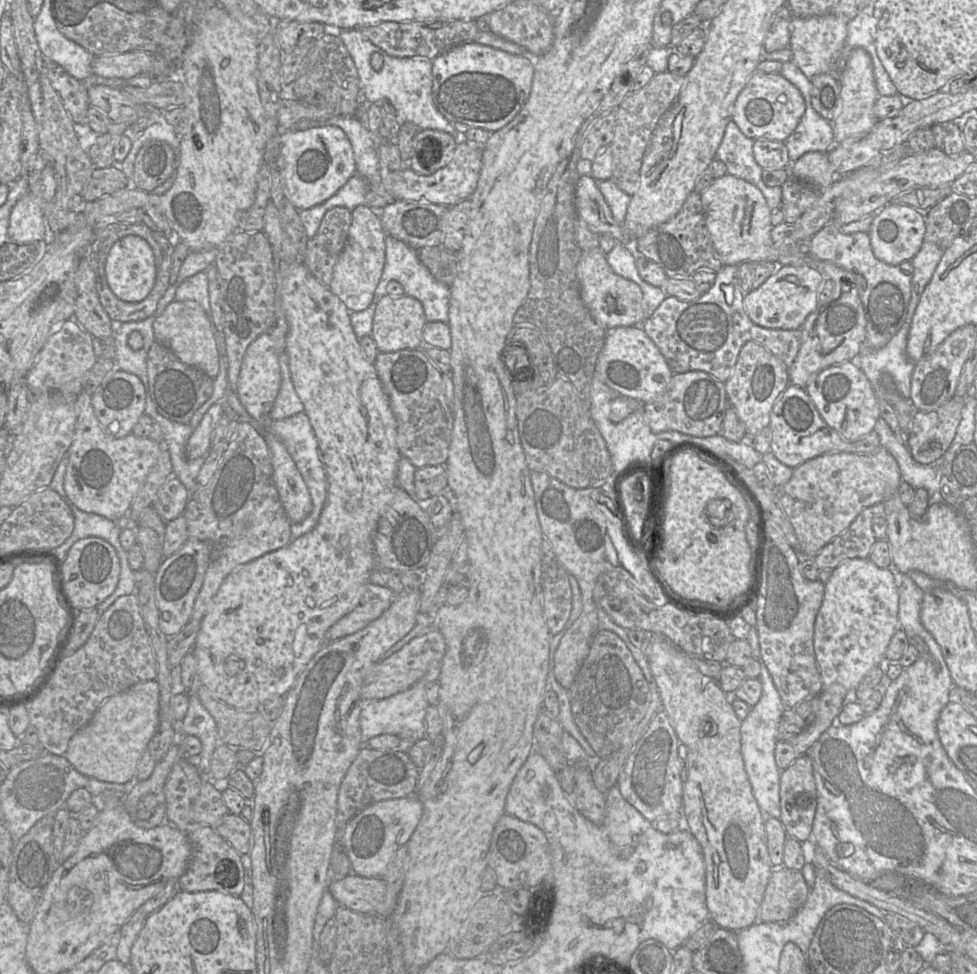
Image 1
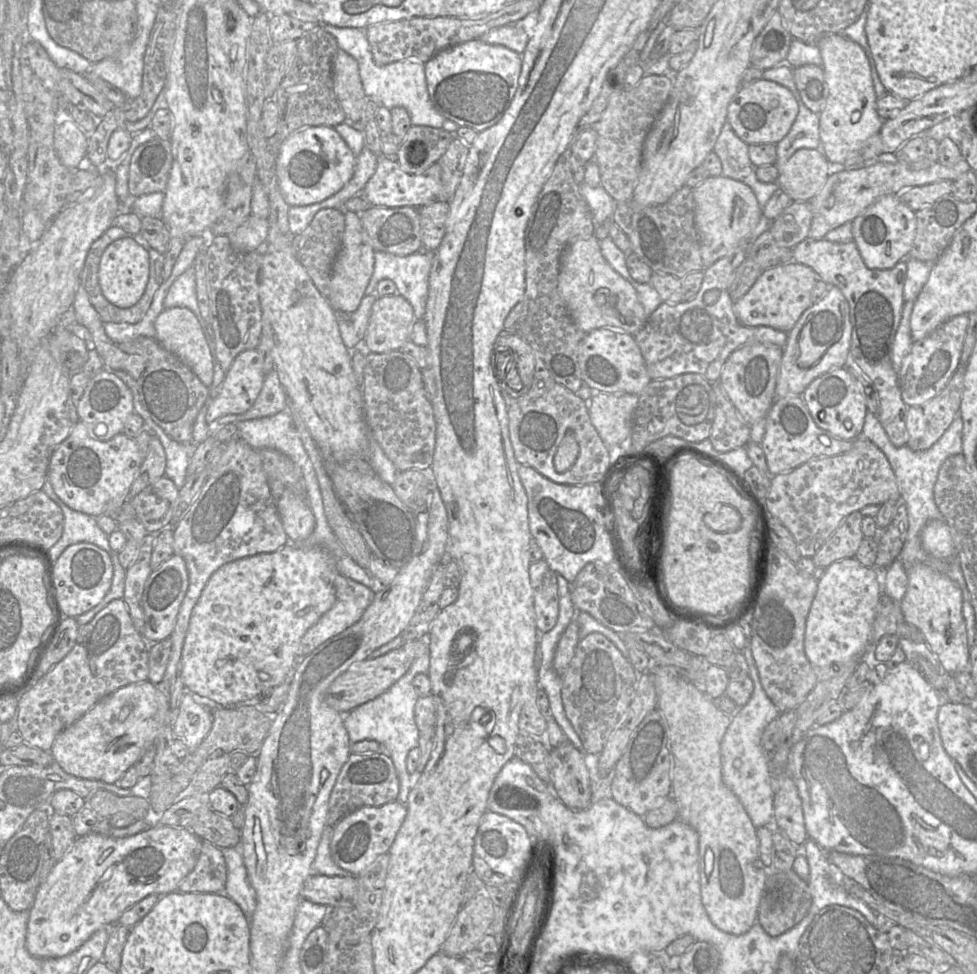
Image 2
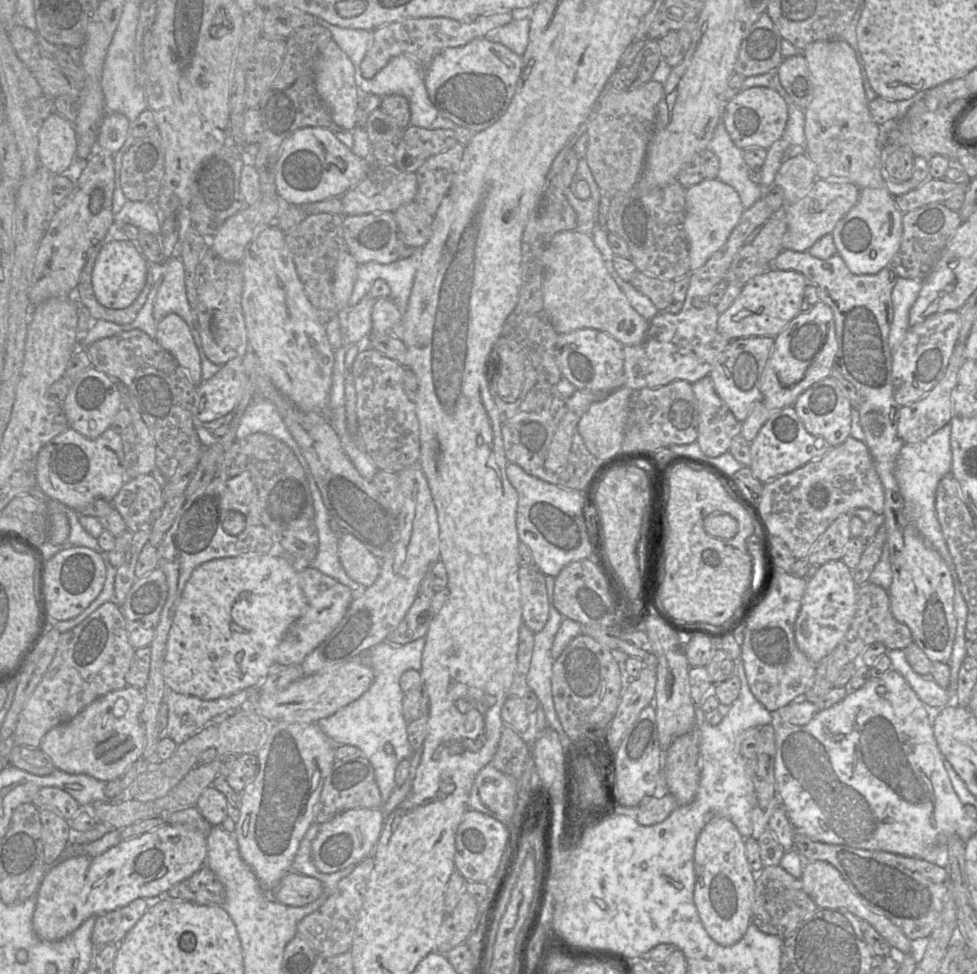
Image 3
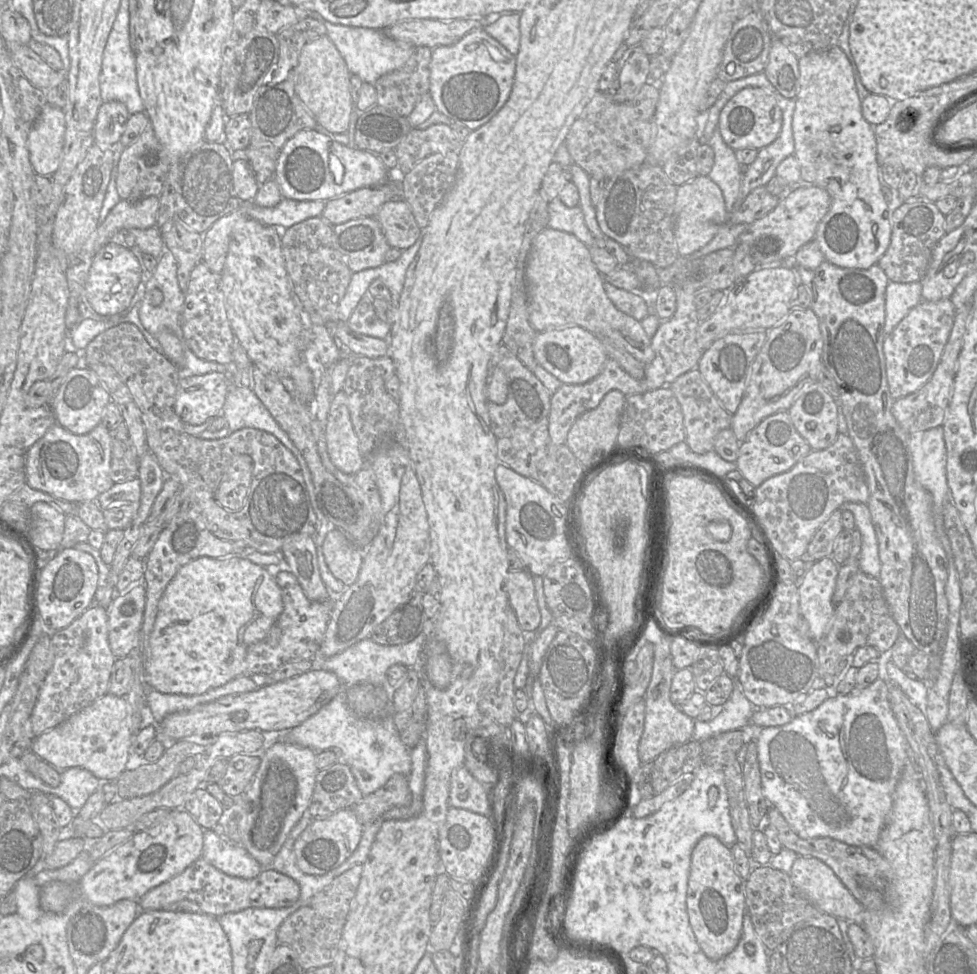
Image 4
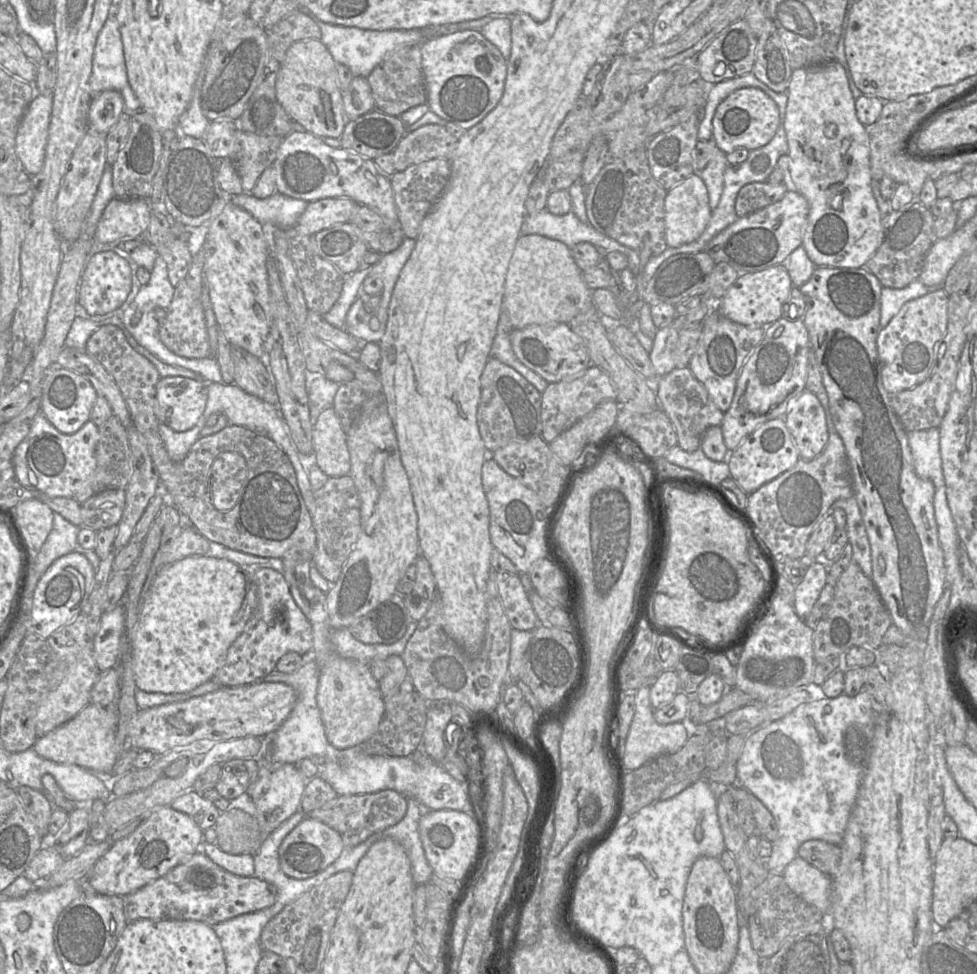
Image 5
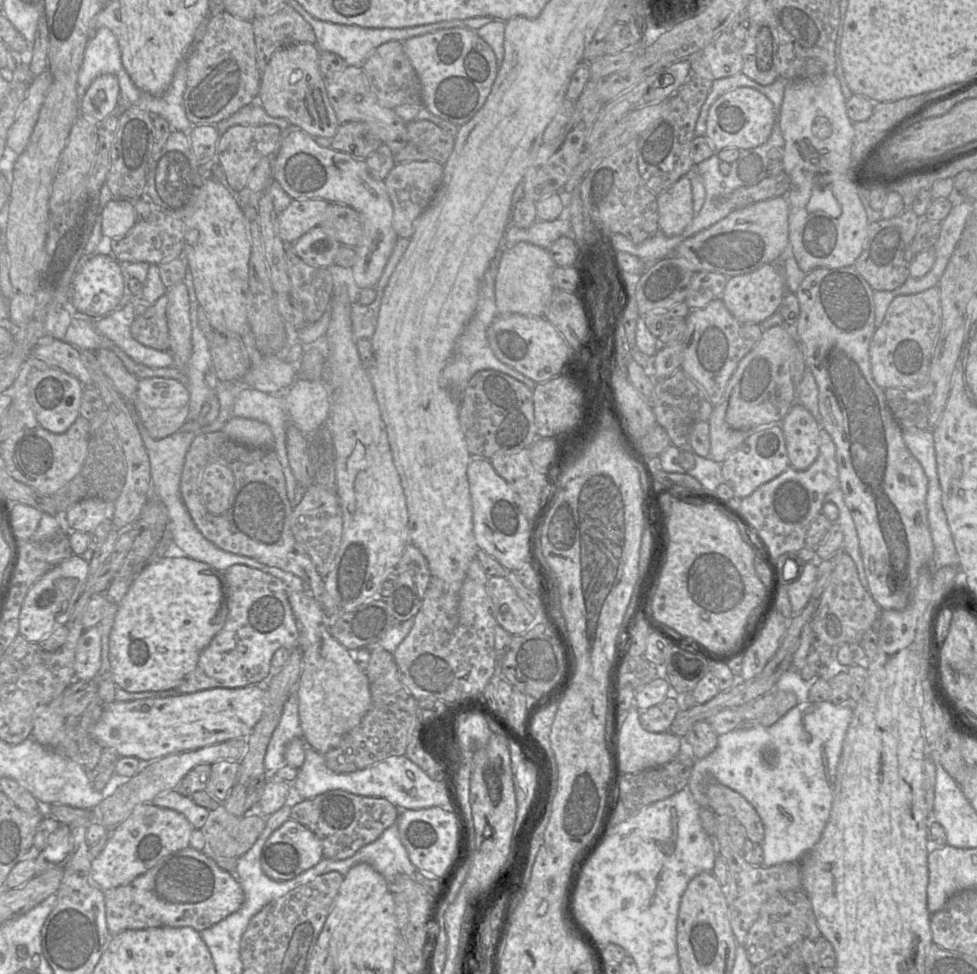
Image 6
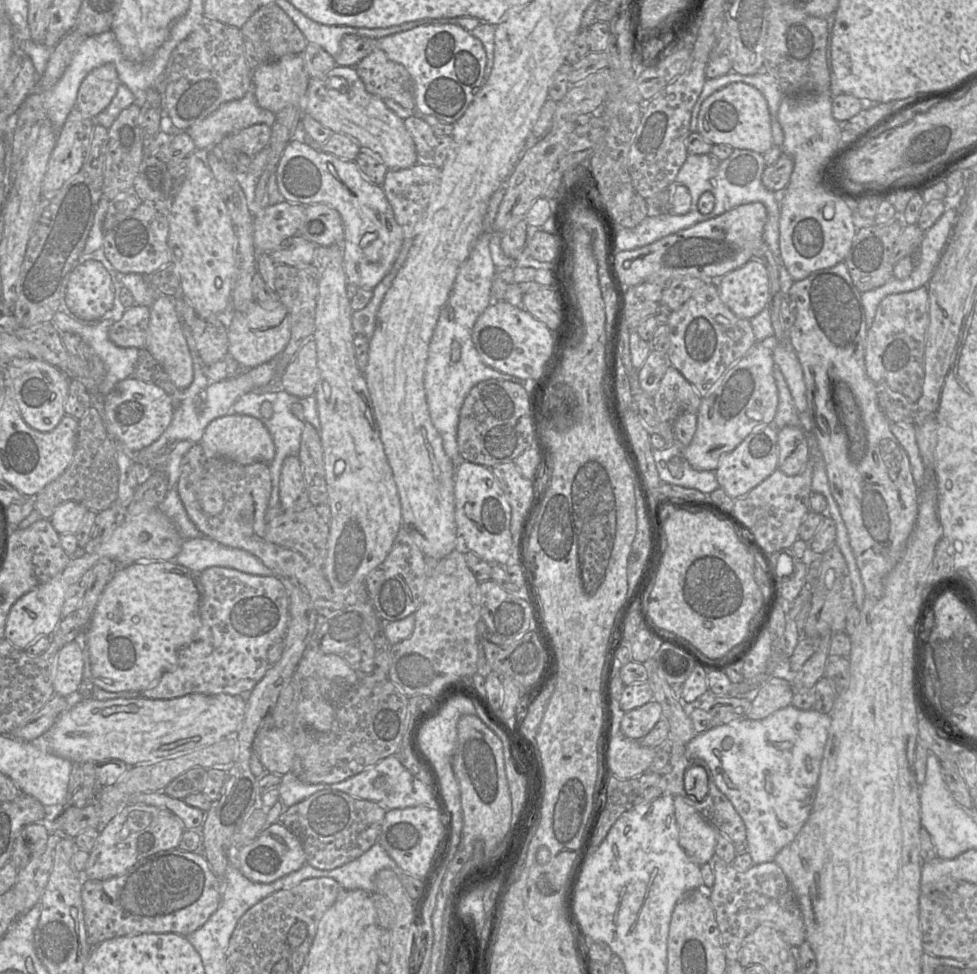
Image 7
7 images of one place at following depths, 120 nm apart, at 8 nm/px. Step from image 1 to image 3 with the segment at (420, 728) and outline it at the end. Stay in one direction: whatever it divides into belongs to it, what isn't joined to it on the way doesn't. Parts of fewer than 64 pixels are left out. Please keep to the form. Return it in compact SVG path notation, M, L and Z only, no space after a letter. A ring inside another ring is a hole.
M422 637L405 645L381 642L364 651L359 660L370 666L374 672L370 688L356 701L316 723L335 746L357 747L370 761L375 771L382 802L387 801L396 788L395 772L398 765L403 760L409 759L415 751L408 741L407 723L402 714L404 693L399 680L407 670L420 672L424 646L425 638Z

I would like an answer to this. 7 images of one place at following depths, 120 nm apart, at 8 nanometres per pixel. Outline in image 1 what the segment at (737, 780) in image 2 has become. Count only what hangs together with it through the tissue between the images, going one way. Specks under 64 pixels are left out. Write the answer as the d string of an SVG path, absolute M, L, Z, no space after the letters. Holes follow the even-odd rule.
M756 626L750 627L747 641L751 647L752 657L760 665L759 680L762 684L762 694L757 704L755 704L747 717L741 722L741 754L745 771L750 782L752 792L756 802L765 817L780 818L780 775L774 750L777 743L776 736L779 721L786 707L774 685L772 677L766 668L760 653L760 644Z

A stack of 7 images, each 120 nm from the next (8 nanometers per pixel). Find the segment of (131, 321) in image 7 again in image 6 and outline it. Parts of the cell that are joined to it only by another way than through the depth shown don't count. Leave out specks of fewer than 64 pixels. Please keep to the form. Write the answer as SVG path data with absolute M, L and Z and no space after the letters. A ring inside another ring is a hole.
M163 295L130 326L132 337L139 343L160 351L169 351L170 337L166 318L167 295Z

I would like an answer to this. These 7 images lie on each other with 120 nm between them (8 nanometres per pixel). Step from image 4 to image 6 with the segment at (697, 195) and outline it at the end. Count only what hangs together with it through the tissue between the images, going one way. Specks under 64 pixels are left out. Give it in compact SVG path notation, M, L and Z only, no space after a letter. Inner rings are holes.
M683 176L662 192L657 205L659 230L668 237L681 234L694 217L690 178Z

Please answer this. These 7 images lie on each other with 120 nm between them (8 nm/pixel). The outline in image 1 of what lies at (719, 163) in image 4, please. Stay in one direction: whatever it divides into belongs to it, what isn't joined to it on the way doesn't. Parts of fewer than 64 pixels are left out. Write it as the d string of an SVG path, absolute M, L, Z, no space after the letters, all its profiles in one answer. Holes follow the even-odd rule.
M730 120L715 158L725 164L727 174L755 185L762 192L768 207L773 209L781 203L782 188L781 186L768 187L762 181L763 169L754 159L753 143L754 140L745 136L735 122Z

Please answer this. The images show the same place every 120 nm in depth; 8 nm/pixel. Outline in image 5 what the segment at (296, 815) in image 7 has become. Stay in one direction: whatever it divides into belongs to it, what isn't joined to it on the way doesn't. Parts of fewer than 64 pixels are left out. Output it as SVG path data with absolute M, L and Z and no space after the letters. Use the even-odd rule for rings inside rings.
M383 790L372 794L339 795L307 817L320 821L337 831L345 847L355 847L371 835L400 822L407 811L408 799L394 790Z

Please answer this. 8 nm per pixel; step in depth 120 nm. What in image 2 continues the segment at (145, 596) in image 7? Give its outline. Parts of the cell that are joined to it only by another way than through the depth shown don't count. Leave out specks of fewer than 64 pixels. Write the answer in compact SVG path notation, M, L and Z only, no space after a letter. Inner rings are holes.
M290 542L275 552L222 565L211 575L192 610L179 667L186 689L220 705L234 705L289 680L298 663L301 638L335 603L334 580L338 574L336 560L326 550L302 550Z

